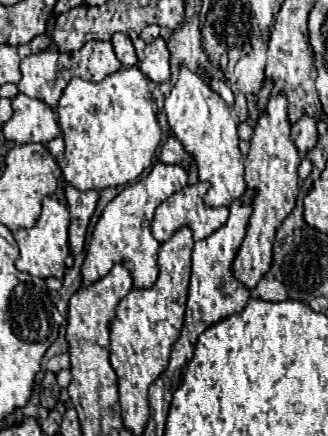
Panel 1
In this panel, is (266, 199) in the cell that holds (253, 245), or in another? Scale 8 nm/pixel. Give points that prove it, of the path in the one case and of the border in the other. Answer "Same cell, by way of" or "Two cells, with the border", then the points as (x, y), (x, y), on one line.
Same cell, by way of (253, 244)

